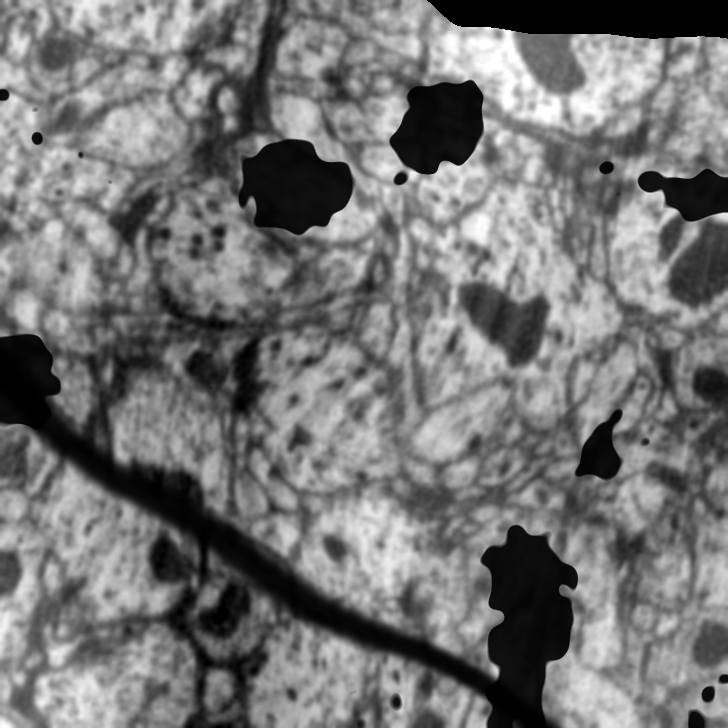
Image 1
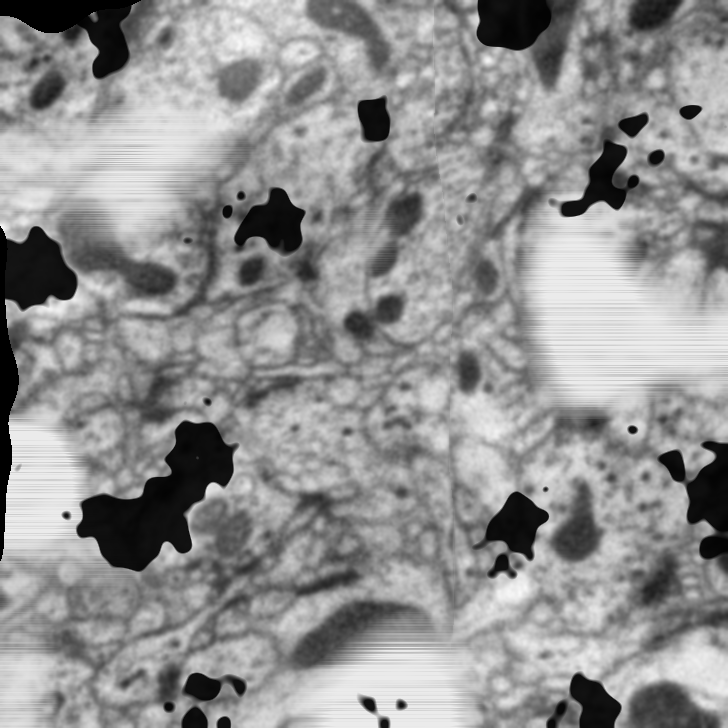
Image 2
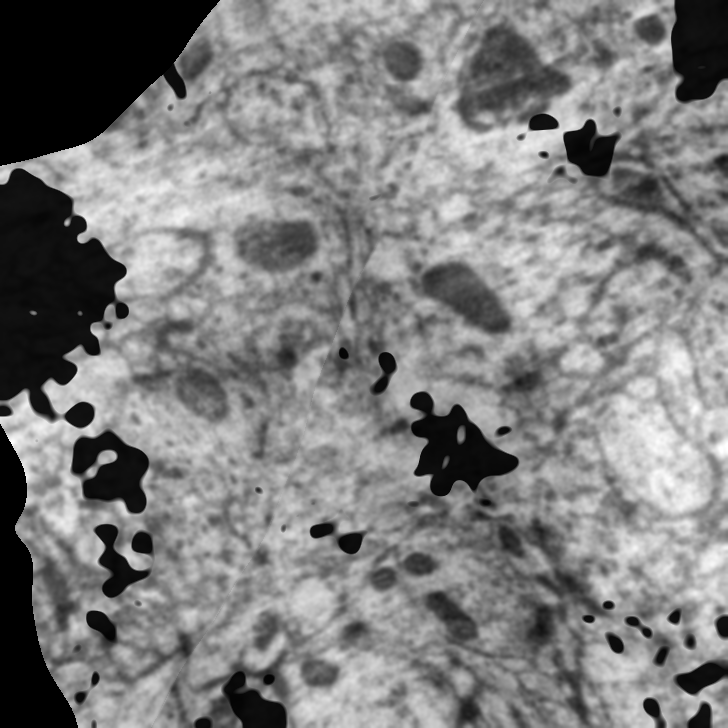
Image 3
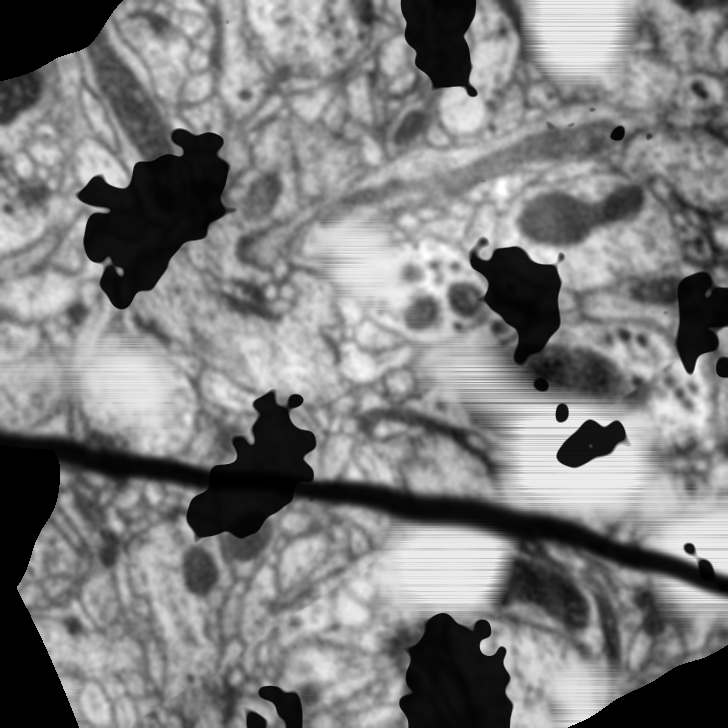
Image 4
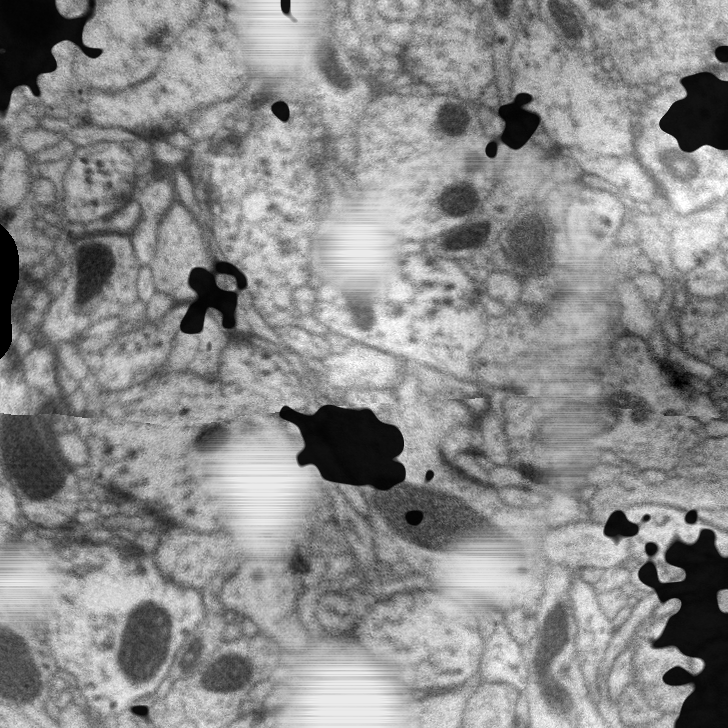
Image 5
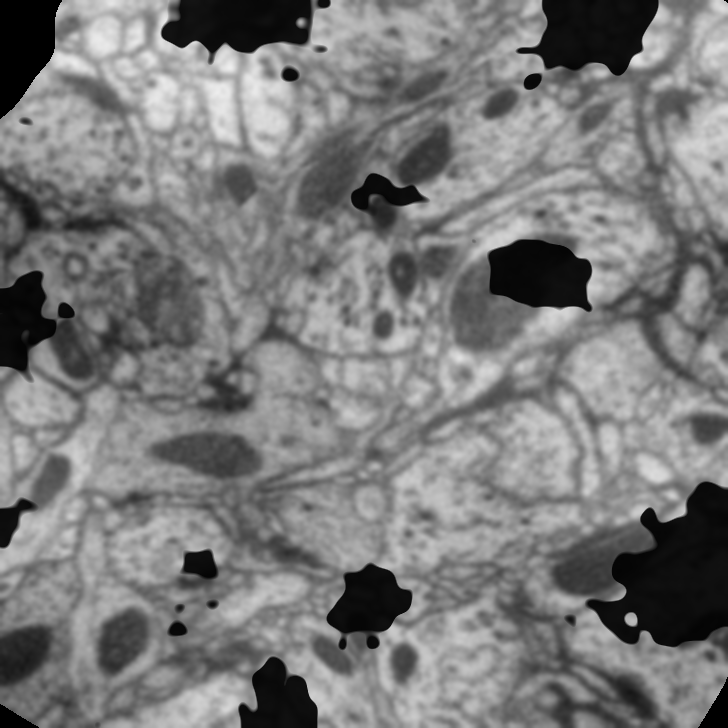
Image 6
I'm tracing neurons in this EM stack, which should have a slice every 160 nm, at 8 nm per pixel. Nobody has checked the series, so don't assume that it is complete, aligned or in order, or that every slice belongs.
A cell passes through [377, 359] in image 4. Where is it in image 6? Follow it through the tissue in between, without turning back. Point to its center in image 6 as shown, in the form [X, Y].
[349, 414]

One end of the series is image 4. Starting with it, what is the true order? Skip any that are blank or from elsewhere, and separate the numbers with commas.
4, 6, 5, 2, 3, 1

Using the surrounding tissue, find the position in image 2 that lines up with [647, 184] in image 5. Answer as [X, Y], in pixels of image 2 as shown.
[202, 289]

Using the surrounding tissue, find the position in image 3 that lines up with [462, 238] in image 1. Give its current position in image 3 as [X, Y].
[572, 319]

